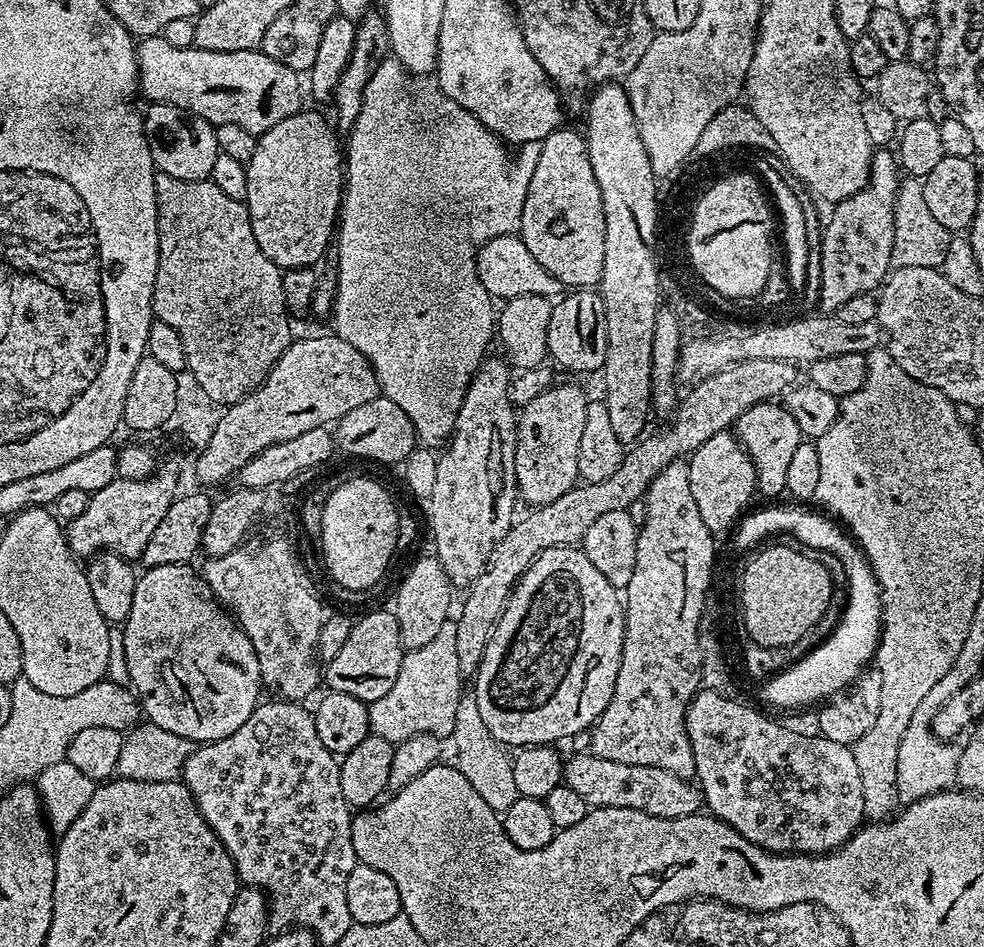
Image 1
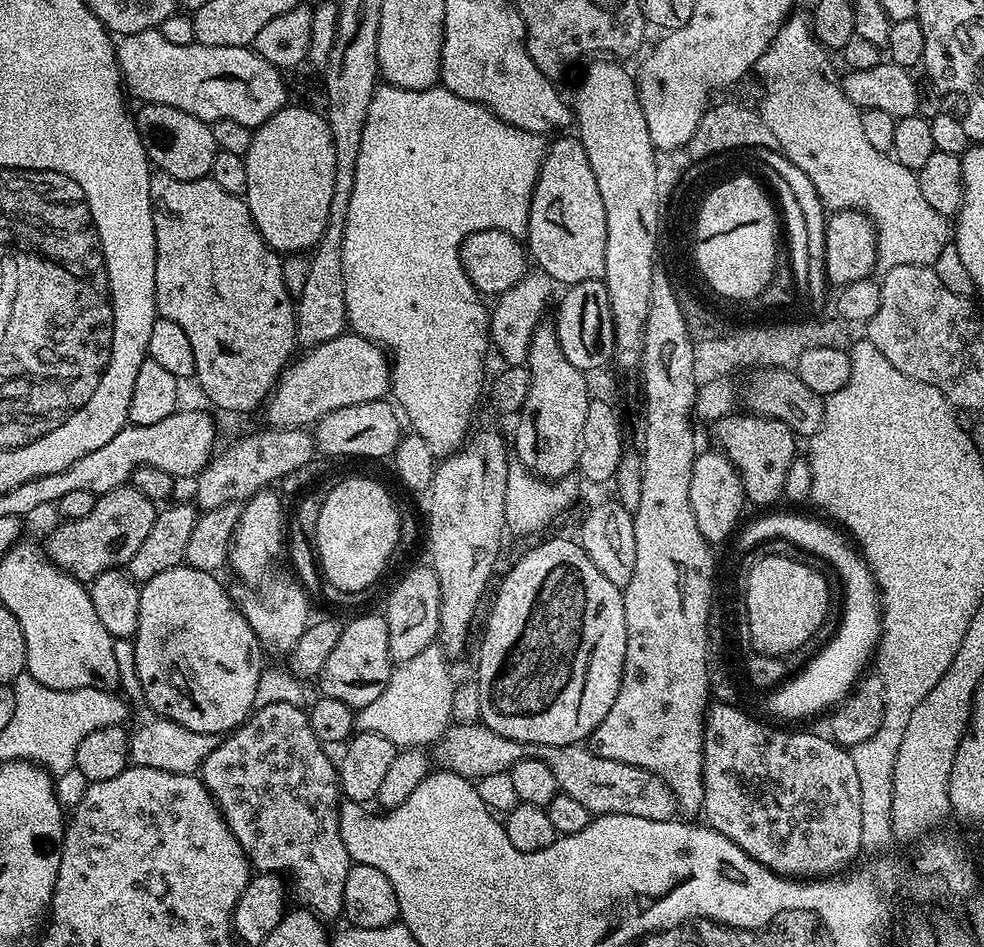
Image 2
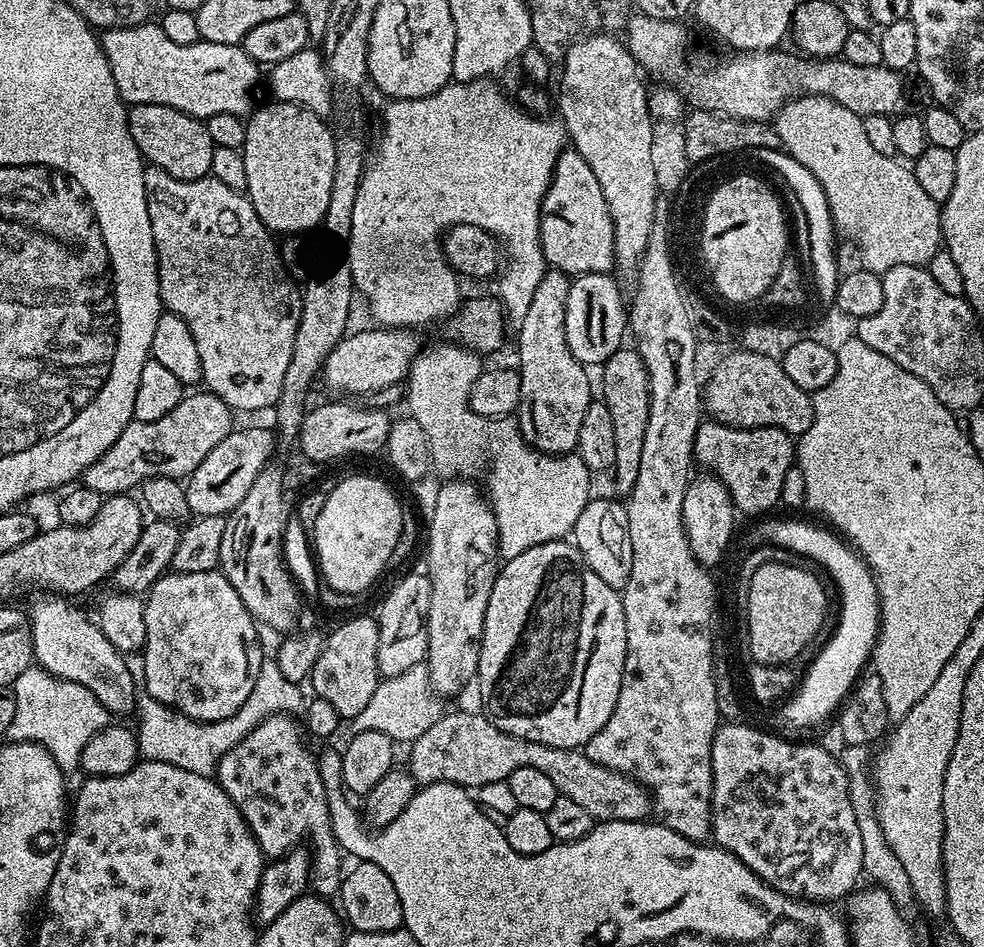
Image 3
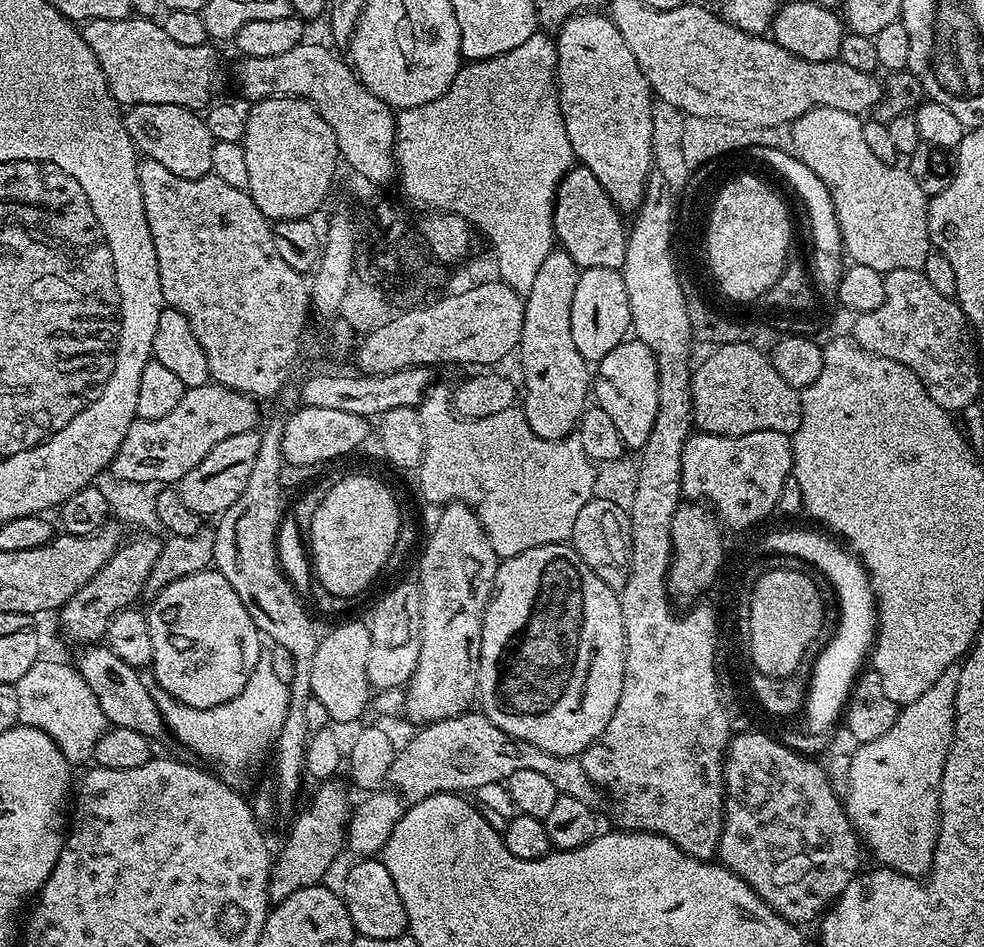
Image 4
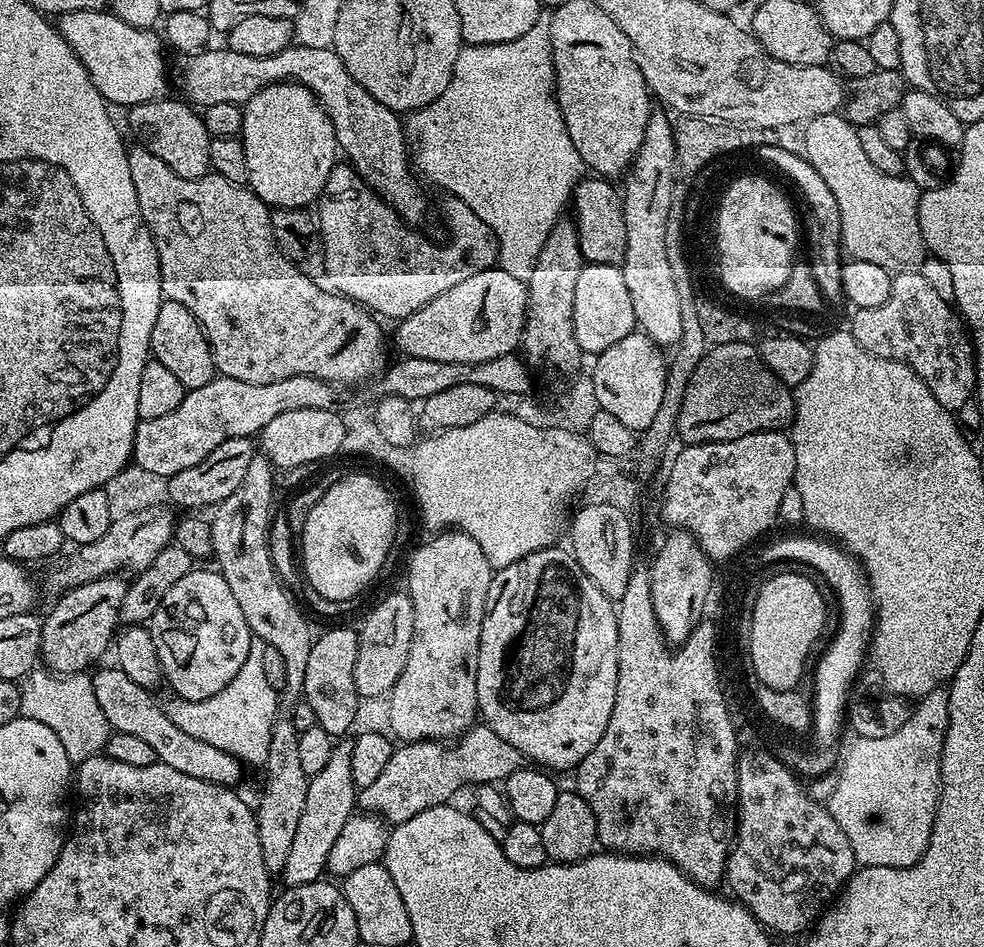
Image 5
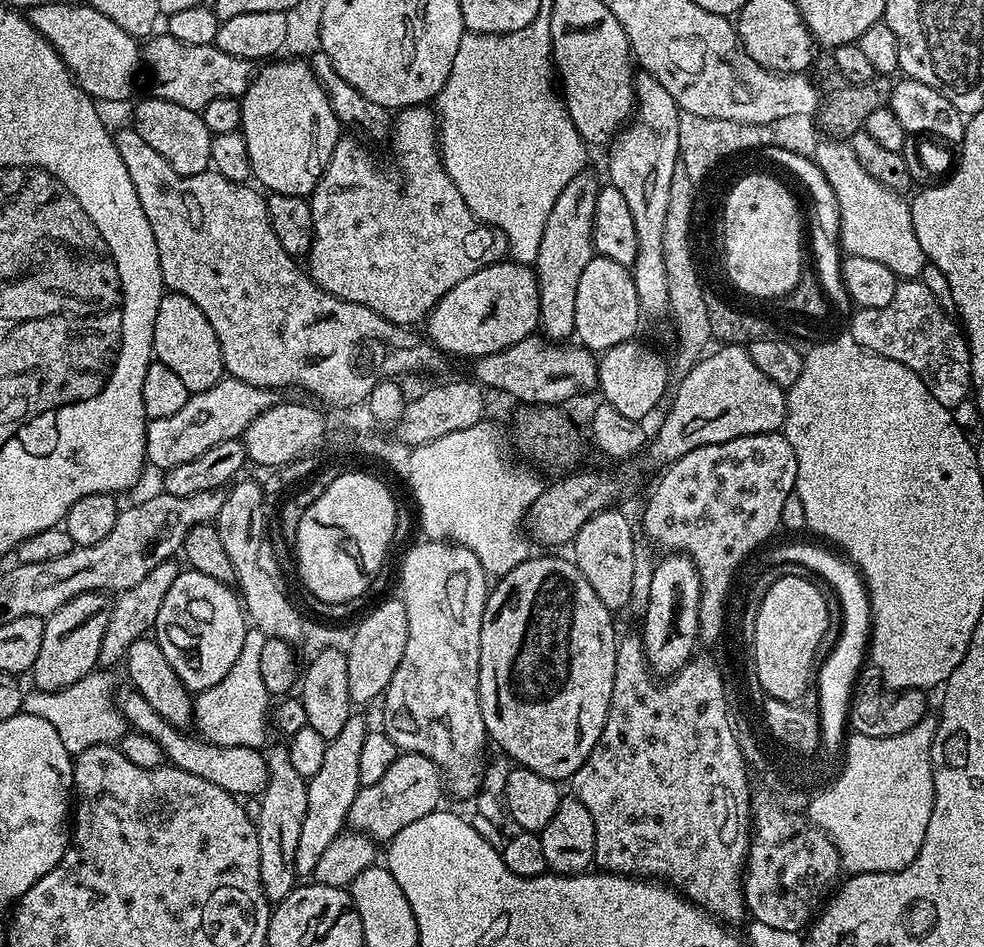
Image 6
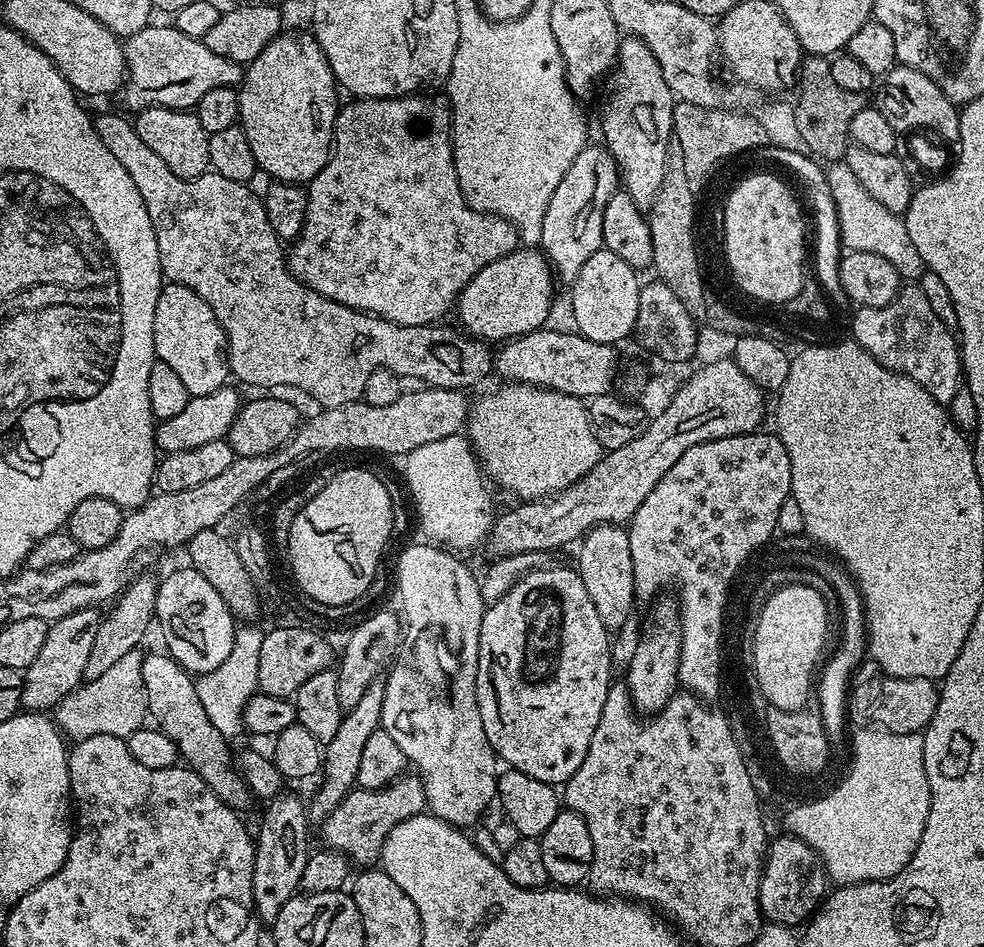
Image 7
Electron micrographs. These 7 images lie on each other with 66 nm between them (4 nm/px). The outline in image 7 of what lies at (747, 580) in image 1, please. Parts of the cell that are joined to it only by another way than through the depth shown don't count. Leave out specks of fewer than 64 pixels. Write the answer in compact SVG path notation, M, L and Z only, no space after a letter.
M808 585L779 588L762 606L752 642L753 670L771 707L793 712L809 703L808 695L811 692L813 695L814 677L821 663L820 655L826 652L828 637L826 603L818 591Z

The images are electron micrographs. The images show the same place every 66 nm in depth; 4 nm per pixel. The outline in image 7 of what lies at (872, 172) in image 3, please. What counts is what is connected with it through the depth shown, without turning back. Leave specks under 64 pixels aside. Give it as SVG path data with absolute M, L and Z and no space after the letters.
M829 163L826 173L834 206L837 207L841 245L850 252L878 254L878 258L886 258L886 262L890 262L890 266L894 266L894 270L898 270L905 281L919 281L926 269L918 250L914 250L914 242L910 242L910 233L904 225L903 215L886 210L882 202L874 202L874 198L866 194L866 186L862 186L862 182L854 178L854 170L850 170L848 164Z

